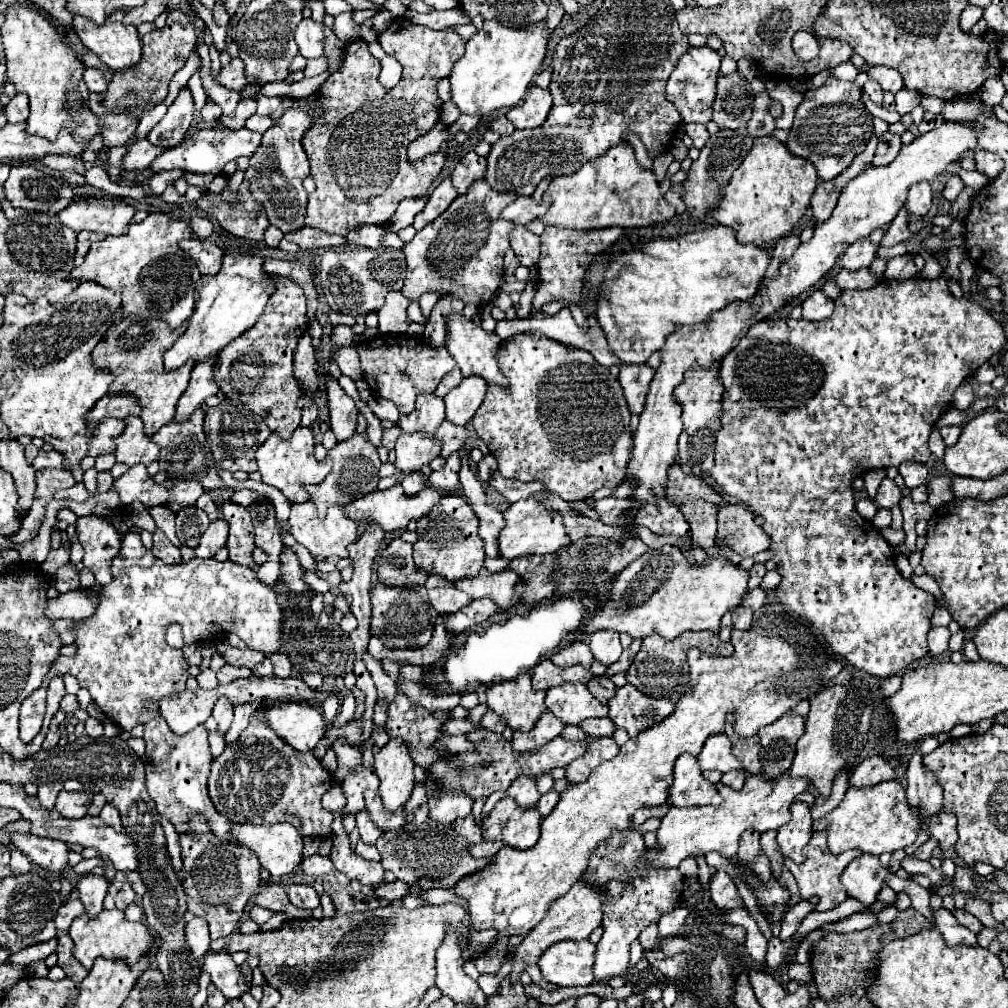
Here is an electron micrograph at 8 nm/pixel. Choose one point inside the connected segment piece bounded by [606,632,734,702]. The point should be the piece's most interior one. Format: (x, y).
(650, 672)

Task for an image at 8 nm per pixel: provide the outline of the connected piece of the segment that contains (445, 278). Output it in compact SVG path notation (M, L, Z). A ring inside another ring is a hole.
M476 180L468 188L466 194L458 196L450 208L434 220L434 224L428 224L420 232L416 232L414 240L410 244L404 244L402 252L406 254L406 264L408 264L408 274L402 292L410 300L418 300L424 292L436 292L436 294L452 294L464 302L474 302L478 306L488 304L494 294L500 288L502 282L502 272L504 272L504 254L510 248L510 238L508 232L514 226L508 220L500 218L500 212L516 200L514 194L500 194L500 192L488 192L490 186L486 180Z

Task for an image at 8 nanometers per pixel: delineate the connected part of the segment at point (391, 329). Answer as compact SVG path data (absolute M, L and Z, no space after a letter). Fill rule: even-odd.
M390 292L386 296L384 308L378 312L378 318L380 318L378 330L382 334L390 334L390 336L406 334L406 330L410 326L410 320L406 314L408 306L410 306L410 300L402 292Z

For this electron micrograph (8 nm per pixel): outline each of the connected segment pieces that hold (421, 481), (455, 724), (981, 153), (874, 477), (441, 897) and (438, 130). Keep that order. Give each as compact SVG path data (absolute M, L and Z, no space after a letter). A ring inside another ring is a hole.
M410 472L410 474L406 474L404 478L402 478L402 488L404 488L404 492L408 494L408 496L414 496L414 494L418 494L422 488L426 488L426 478L424 478L424 474L422 472Z
M448 720L442 730L444 730L444 734L468 734L476 728L480 728L480 724L472 724L468 720Z
M982 148L976 150L974 160L976 160L976 168L980 172L984 172L988 178L996 178L1002 172L1002 168L1004 168L1004 162L1002 162L1000 156L996 156L994 152L982 150Z
M870 470L864 474L864 486L872 498L874 498L874 490L878 490L878 484L882 482L882 478L886 478L886 470Z
M430 890L430 892L420 894L420 898L422 898L422 900L426 900L426 902L430 902L430 904L446 904L446 902L456 902L456 904L462 904L464 908L466 908L466 904L468 904L464 898L460 898L460 896L452 894L450 890Z
M438 122L434 128L430 128L424 136L418 136L414 140L414 144L408 146L408 160L420 160L422 156L426 156L426 152L436 152L440 150L440 146L448 140L450 132L448 126L444 122Z

